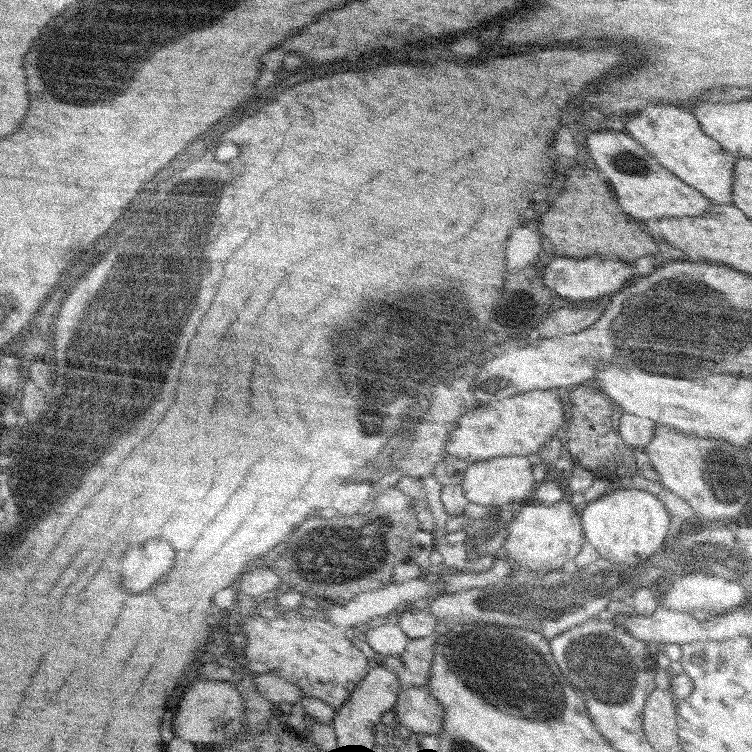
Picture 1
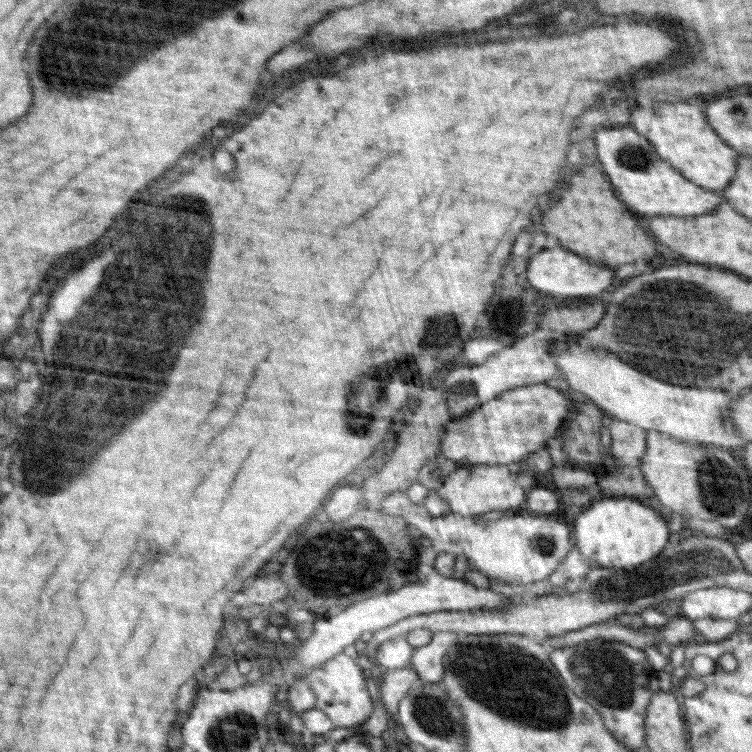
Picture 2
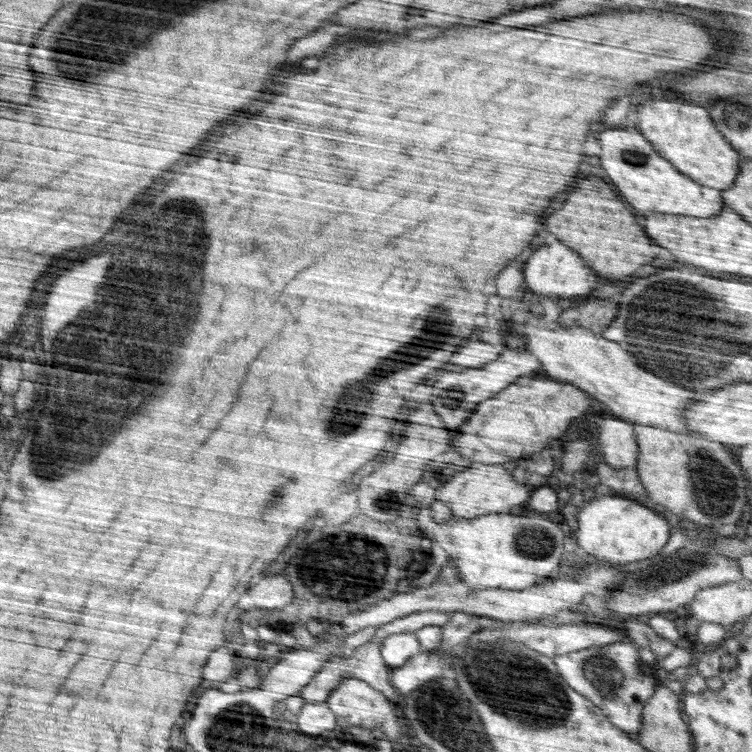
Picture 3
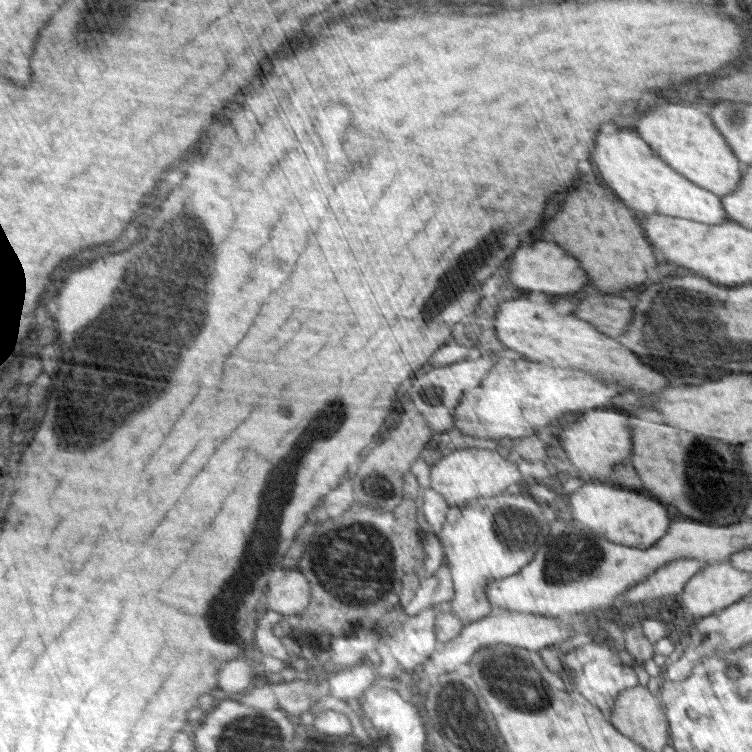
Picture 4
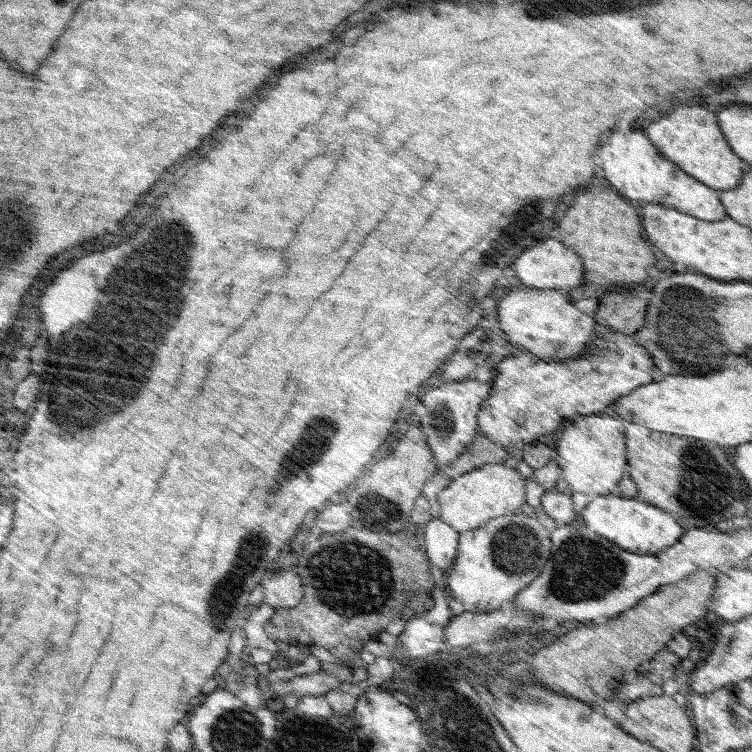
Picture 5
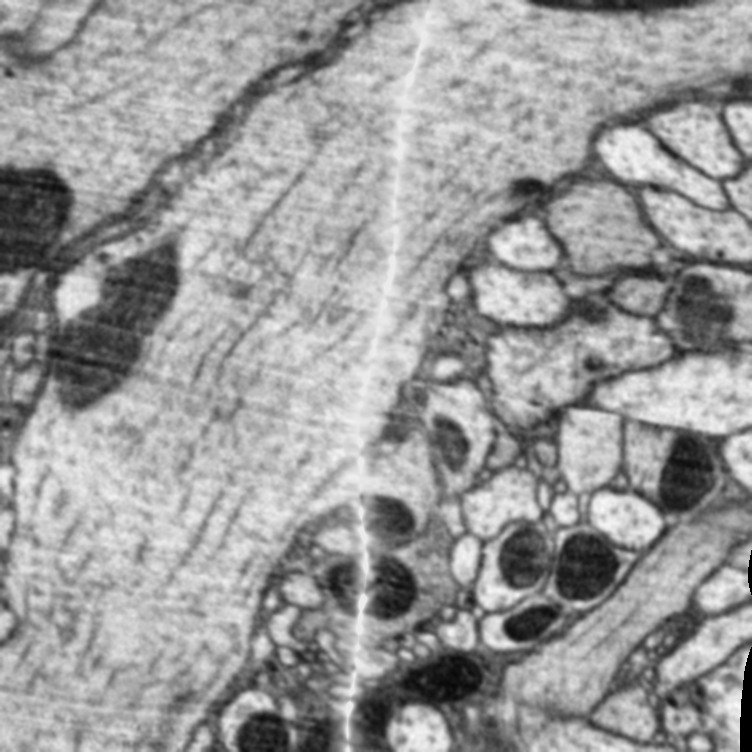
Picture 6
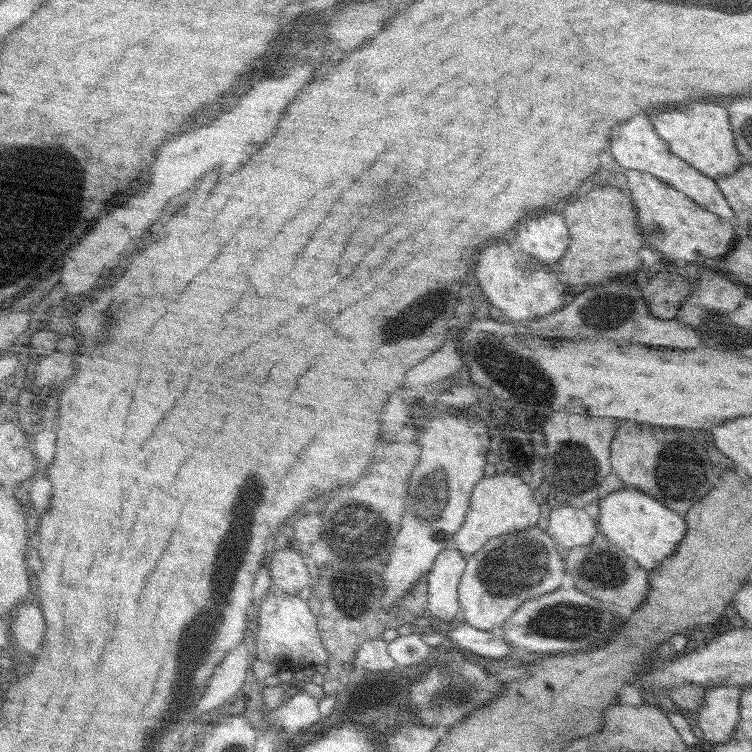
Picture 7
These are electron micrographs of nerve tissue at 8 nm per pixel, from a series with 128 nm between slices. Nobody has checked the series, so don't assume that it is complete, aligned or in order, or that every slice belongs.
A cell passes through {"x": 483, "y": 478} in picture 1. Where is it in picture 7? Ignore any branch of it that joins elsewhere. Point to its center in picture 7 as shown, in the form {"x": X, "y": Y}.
{"x": 500, "y": 506}

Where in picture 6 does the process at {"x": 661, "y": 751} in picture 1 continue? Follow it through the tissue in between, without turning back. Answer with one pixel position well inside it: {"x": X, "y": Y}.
{"x": 630, "y": 711}

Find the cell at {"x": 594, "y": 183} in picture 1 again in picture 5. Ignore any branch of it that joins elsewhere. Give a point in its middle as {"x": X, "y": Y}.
{"x": 607, "y": 234}

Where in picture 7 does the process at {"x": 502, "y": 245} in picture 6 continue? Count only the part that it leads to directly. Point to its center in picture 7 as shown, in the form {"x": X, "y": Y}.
{"x": 545, "y": 236}

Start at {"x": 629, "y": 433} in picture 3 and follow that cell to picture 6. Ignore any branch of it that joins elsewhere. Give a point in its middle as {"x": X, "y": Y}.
{"x": 590, "y": 450}

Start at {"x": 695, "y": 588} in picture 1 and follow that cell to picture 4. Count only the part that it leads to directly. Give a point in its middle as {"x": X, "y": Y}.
{"x": 716, "y": 587}

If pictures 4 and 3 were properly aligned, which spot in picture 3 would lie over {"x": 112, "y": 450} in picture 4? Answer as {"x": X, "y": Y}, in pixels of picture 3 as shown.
{"x": 102, "y": 457}

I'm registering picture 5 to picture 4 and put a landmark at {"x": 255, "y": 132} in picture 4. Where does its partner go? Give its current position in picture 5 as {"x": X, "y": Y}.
{"x": 261, "y": 137}

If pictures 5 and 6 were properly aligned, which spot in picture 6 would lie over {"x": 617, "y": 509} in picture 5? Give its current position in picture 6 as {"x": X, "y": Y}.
{"x": 612, "y": 505}

